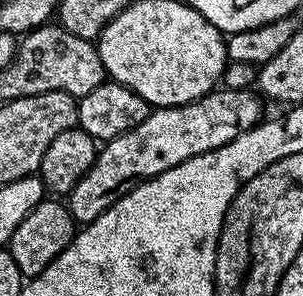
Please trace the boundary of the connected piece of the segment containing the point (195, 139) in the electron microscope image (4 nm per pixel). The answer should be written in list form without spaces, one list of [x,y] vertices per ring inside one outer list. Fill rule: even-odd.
[[[218,87],[186,105],[154,108],[139,127],[131,127],[131,131],[120,133],[98,148],[91,167],[67,194],[69,214],[77,223],[94,221],[104,209],[112,207],[142,181],[149,181],[195,155],[231,143],[248,129],[261,124],[261,104],[262,98],[253,89]]]

